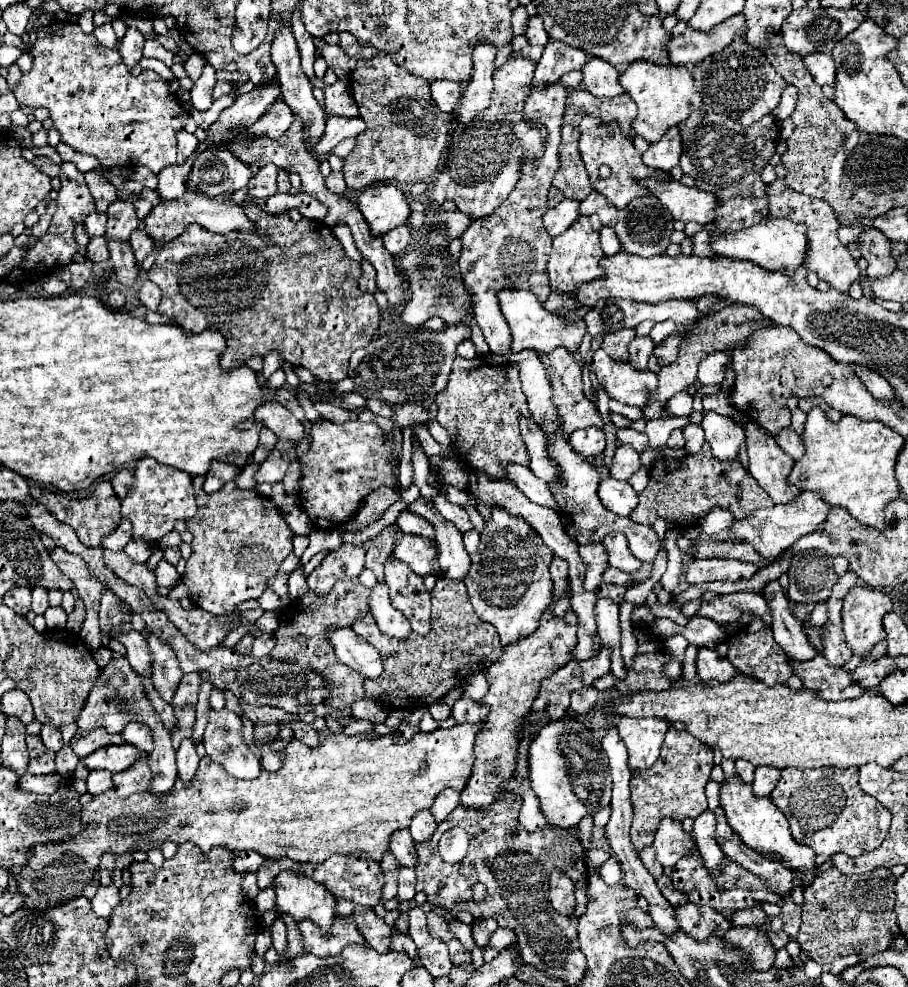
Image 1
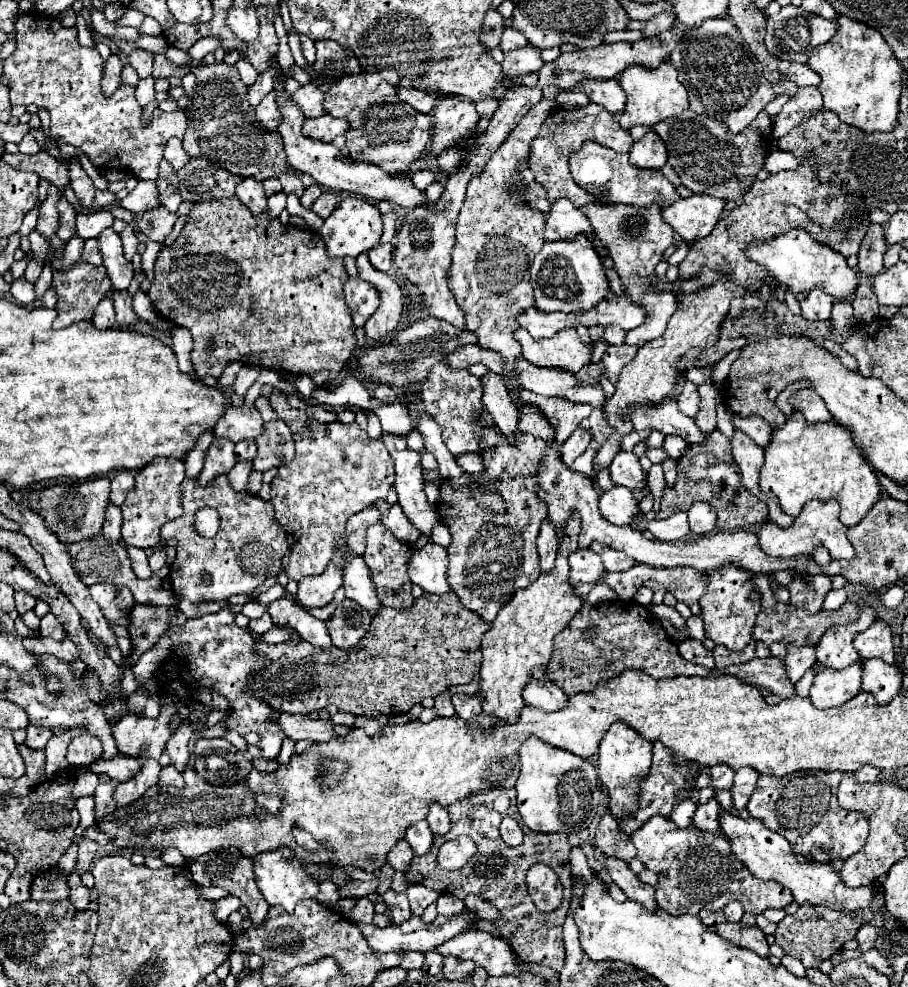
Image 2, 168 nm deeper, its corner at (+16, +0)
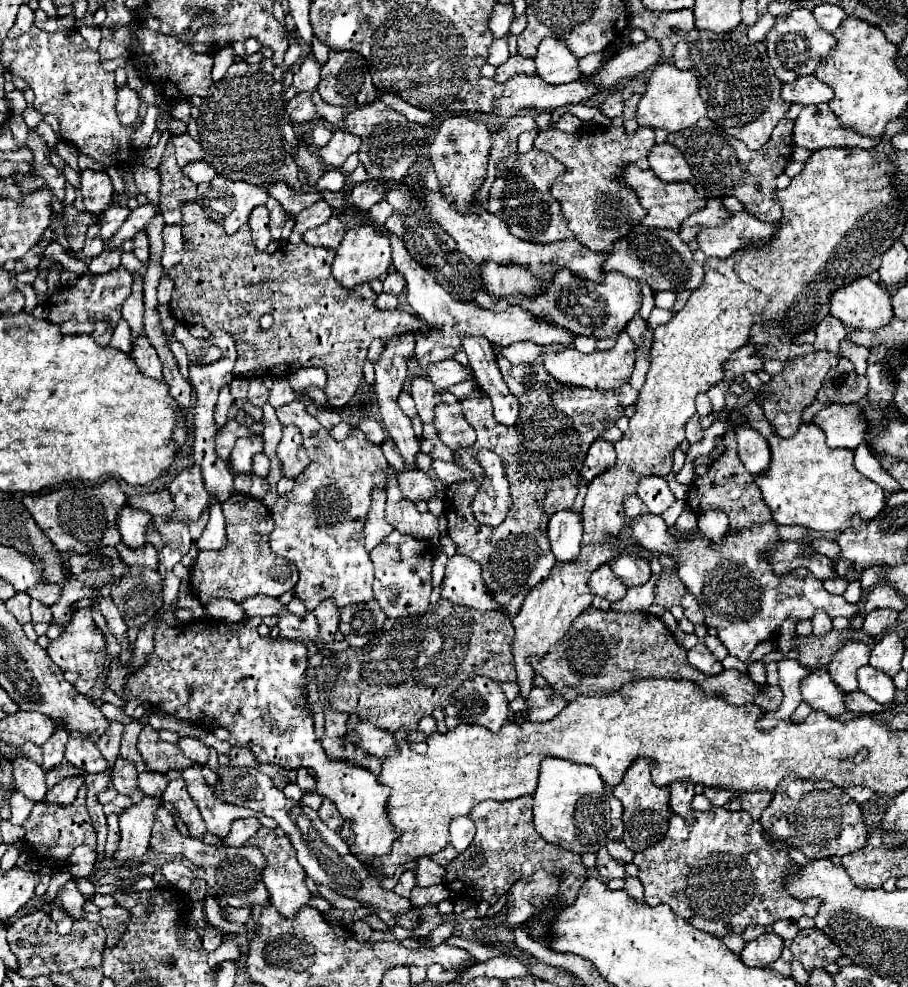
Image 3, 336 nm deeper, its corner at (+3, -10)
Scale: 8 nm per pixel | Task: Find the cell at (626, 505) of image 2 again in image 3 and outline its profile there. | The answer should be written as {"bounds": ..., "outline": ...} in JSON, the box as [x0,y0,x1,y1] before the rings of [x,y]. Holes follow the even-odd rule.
{"bounds":[629,512,859,662],"outline":[[[647,512],[645,516],[635,516],[631,518],[629,526],[629,536],[633,540],[637,540],[637,544],[641,544],[645,550],[649,552],[673,552],[677,556],[677,574],[681,578],[681,582],[687,586],[689,592],[693,592],[693,596],[699,600],[699,606],[705,612],[705,626],[713,626],[717,628],[717,636],[719,640],[725,644],[725,648],[729,650],[731,656],[739,658],[741,662],[747,662],[753,648],[763,642],[763,640],[771,640],[775,642],[781,630],[781,622],[785,618],[793,618],[803,620],[803,618],[813,618],[815,610],[825,610],[831,618],[835,616],[845,616],[851,618],[859,612],[857,604],[849,604],[845,602],[843,596],[833,596],[823,588],[823,582],[817,580],[809,570],[799,568],[795,572],[791,572],[789,576],[775,576],[769,562],[767,562],[767,546],[773,542],[779,542],[777,536],[777,524],[763,524],[763,526],[755,526],[751,530],[743,530],[743,532],[727,532],[725,538],[719,544],[709,542],[707,538],[699,536],[699,534],[687,534],[687,538],[679,536],[675,538],[671,532],[667,532],[667,524],[663,520],[663,516],[653,516],[653,512]]]}

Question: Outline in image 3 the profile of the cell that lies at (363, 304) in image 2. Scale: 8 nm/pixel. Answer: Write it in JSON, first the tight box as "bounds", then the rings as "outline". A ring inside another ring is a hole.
{"bounds":[375,292,397,310],"outline":[[[381,292],[381,294],[377,294],[375,304],[377,304],[377,308],[381,308],[381,310],[395,310],[395,308],[397,308],[397,296],[387,294],[387,292]]]}

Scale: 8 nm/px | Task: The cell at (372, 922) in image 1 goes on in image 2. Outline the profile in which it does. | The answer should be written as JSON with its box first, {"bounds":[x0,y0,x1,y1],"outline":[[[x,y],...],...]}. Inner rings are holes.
{"bounds":[358,910,476,954],"outline":[[[464,910],[462,914],[456,914],[456,916],[436,916],[434,922],[430,924],[424,924],[424,920],[420,916],[412,916],[408,922],[404,924],[396,924],[396,926],[386,926],[386,928],[378,928],[374,924],[358,924],[362,934],[366,936],[368,944],[384,954],[384,952],[404,952],[404,950],[420,950],[420,952],[428,952],[428,950],[434,950],[436,946],[440,946],[442,942],[454,938],[456,934],[468,930],[474,922],[476,922],[476,912],[472,910]]]}

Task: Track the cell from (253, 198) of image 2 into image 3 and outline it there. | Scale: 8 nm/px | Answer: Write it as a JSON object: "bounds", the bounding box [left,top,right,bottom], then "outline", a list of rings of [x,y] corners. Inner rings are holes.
{"bounds":[249,206,271,250],"outline":[[[265,206],[253,208],[253,212],[249,216],[249,228],[251,228],[251,236],[253,236],[253,242],[255,242],[257,250],[265,250],[267,244],[271,242],[269,212],[267,212]]]}

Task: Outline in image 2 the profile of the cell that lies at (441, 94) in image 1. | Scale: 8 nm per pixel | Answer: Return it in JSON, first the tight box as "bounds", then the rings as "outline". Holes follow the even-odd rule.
{"bounds":[396,88,436,114],"outline":[[[396,88],[396,94],[400,98],[400,102],[410,104],[412,108],[416,108],[422,114],[430,114],[434,104],[436,104],[436,96],[432,94],[424,94],[422,90],[408,90],[408,88]]]}

